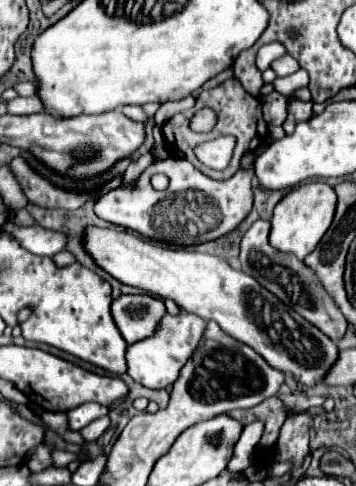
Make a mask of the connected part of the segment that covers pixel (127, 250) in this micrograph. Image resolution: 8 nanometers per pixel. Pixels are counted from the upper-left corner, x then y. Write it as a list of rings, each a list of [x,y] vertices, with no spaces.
[[[88,227],[86,249],[94,261],[120,283],[138,287],[160,299],[172,299],[180,309],[206,321],[216,321],[230,337],[246,343],[264,357],[270,367],[294,377],[306,387],[314,387],[314,383],[324,381],[338,359],[338,345],[330,337],[286,307],[254,277],[232,269],[230,263],[220,257],[196,251],[164,249],[152,239],[142,241],[130,233],[98,227]]]

